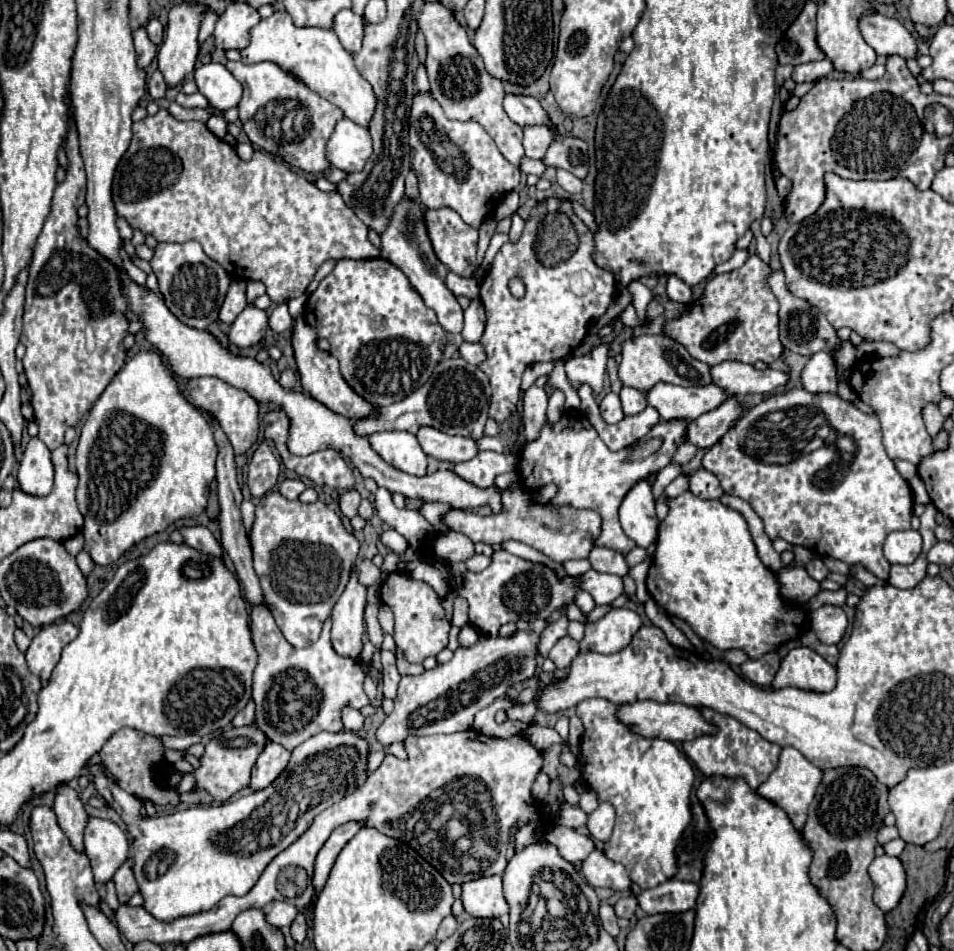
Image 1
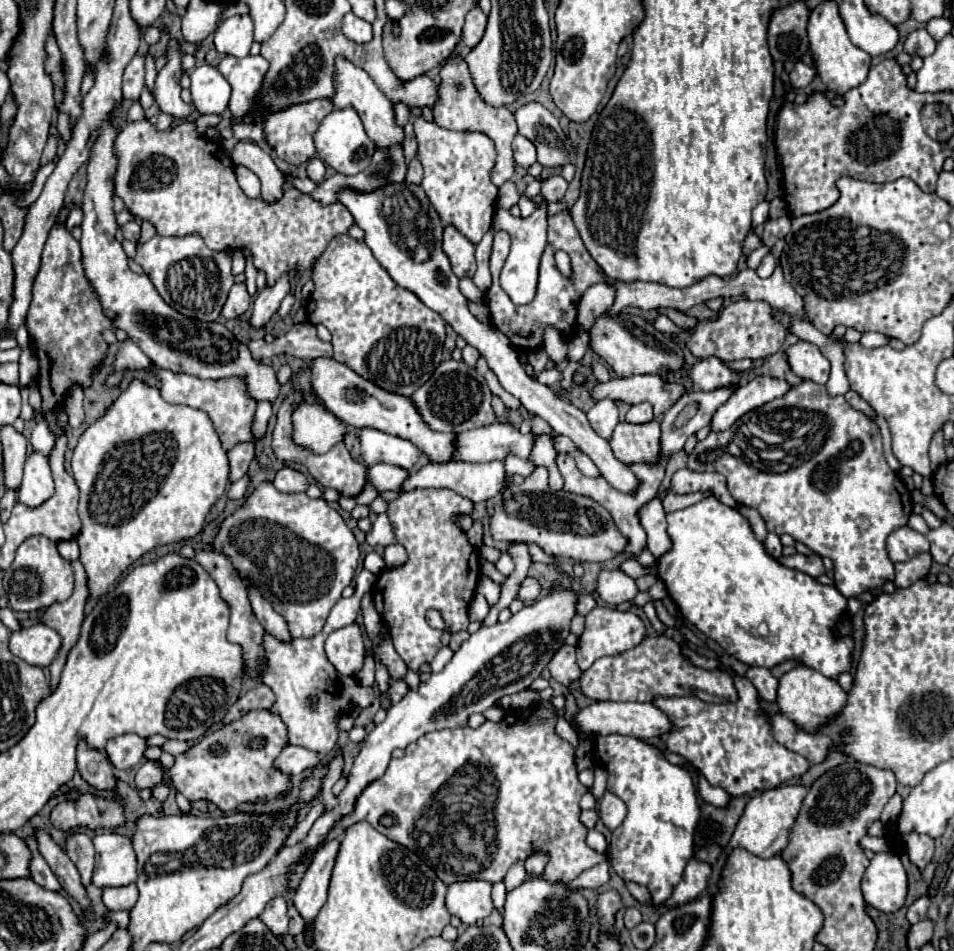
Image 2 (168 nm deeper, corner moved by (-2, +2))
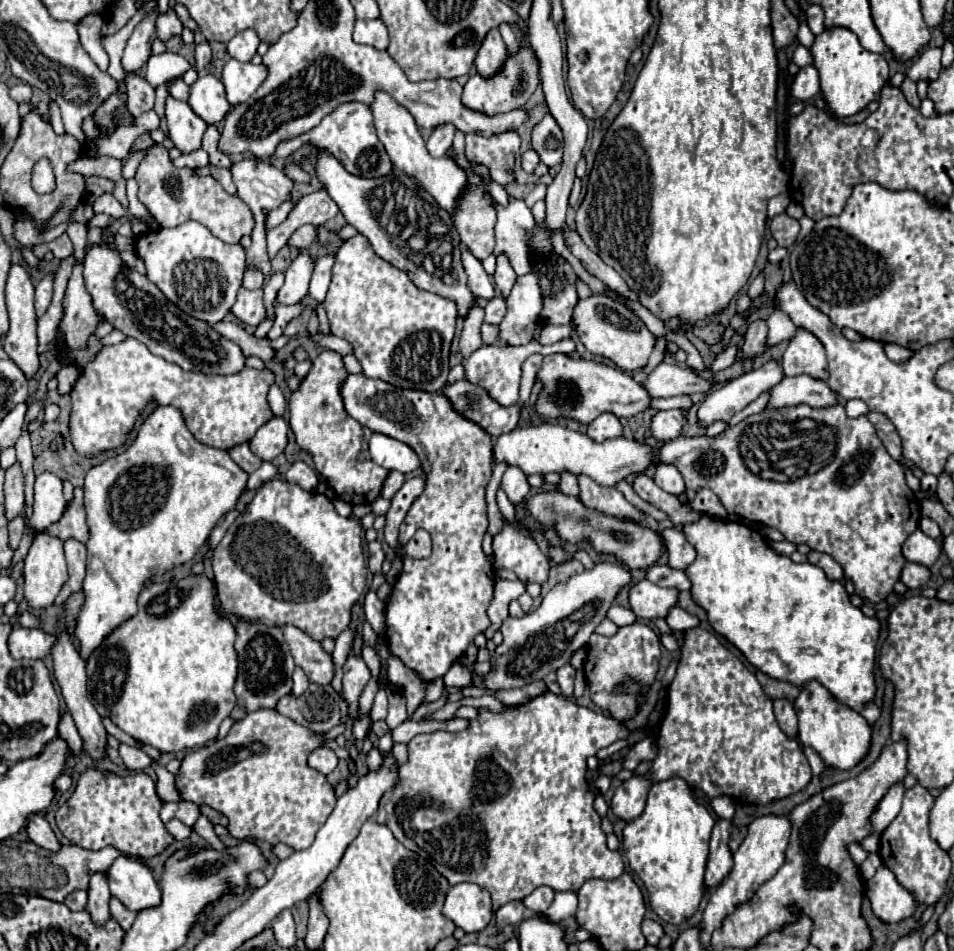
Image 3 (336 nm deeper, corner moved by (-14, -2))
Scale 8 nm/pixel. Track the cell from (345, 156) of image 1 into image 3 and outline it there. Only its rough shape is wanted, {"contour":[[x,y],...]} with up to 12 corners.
{"contour":[[344,103],[308,133],[280,141],[332,153],[348,173],[384,177],[392,163],[364,103]]}

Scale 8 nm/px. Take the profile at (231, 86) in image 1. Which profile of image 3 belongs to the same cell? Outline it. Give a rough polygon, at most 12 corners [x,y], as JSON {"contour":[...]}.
{"contour":[[212,73],[190,87],[188,103],[206,123],[232,109]]}

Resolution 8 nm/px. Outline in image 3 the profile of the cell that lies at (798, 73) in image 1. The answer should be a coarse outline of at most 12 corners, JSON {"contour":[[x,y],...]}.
{"contour":[[814,65],[802,67],[792,83],[792,95],[806,101],[820,93]]}

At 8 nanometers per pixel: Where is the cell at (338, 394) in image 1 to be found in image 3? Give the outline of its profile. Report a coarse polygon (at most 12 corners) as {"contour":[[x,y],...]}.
{"contour":[[362,373],[350,417],[410,445],[388,651],[432,681],[490,625],[492,437],[440,393]]}

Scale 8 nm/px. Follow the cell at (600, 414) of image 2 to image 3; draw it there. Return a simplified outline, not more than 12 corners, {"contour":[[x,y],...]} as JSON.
{"contour":[[602,413],[588,425],[594,441],[622,437],[624,427],[614,413]]}

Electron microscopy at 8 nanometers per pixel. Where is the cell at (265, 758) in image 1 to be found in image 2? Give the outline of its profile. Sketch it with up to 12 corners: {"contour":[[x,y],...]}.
{"contour":[[288,745],[276,767],[300,775],[320,763],[320,753]]}

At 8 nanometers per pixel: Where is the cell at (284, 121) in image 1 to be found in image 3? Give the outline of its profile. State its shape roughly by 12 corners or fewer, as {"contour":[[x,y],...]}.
{"contour":[[230,59],[222,83],[232,107],[248,101],[268,75],[264,63]]}

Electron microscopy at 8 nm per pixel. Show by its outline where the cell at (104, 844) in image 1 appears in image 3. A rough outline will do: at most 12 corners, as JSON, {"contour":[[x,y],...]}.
{"contour":[[120,855],[108,869],[110,891],[128,909],[160,903],[150,869]]}

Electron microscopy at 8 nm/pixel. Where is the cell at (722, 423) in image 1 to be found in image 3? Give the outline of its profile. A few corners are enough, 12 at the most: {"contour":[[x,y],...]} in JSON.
{"contour":[[808,375],[784,377],[770,389],[770,409],[802,403],[828,407],[836,395]]}

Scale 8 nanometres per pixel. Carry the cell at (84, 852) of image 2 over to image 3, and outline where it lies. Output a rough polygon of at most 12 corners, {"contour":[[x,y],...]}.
{"contour":[[92,873],[88,905],[94,923],[110,917],[106,873]]}

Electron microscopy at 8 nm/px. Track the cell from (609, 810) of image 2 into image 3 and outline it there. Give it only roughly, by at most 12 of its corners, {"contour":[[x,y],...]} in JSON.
{"contour":[[700,627],[682,657],[654,771],[614,815],[686,779],[764,805],[812,779],[756,675]]}

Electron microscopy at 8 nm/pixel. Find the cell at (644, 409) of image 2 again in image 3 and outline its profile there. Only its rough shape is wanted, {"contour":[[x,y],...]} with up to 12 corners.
{"contour":[[678,409],[658,411],[650,419],[650,433],[670,441],[686,419]]}

